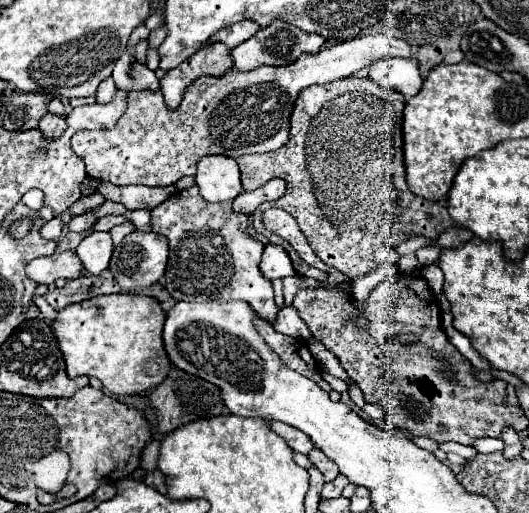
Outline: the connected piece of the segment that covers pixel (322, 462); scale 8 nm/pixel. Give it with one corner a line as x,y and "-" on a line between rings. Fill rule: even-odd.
314,448
310,454
308,454
308,458
312,460
312,464
324,474
324,482
332,482
340,472
338,472
338,466
334,464
334,460
330,460
322,450
318,450
318,448

